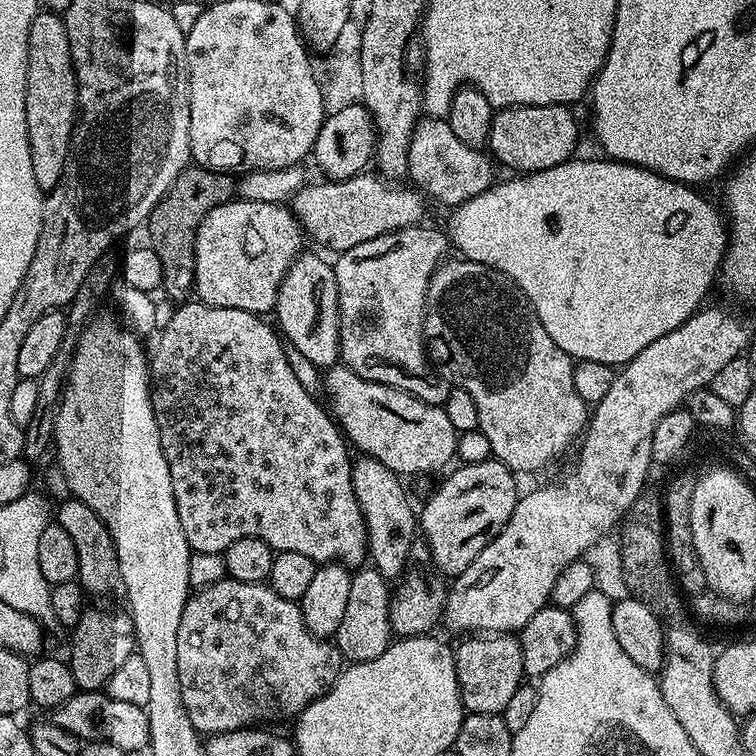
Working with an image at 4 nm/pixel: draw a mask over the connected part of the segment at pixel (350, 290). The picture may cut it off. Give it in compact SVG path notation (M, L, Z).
M413 226L382 234L335 257L340 311L340 360L362 378L410 393L427 404L443 405L449 383L430 363L424 338L424 307L434 270L449 255L450 240L436 228Z

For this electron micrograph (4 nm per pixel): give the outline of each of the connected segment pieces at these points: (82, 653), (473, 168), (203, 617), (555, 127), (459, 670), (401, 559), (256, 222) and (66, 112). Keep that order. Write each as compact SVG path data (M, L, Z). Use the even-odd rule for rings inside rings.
M85 607L78 626L71 633L72 656L67 657L72 667L74 682L82 692L99 692L107 685L110 674L136 652L136 635L132 618L127 611L107 612L104 608Z
M421 118L416 121L410 138L407 179L413 180L411 183L425 197L433 196L438 203L449 206L466 202L492 187L492 168L493 161L481 149L466 146L466 142L461 142L454 135L447 119Z
M225 578L193 591L182 610L182 623L178 626L178 682L182 682L182 702L186 706L186 714L190 714L190 722L201 734L233 732L239 728L260 726L265 723L263 720L295 721L300 712L306 710L306 706L310 706L310 702L314 702L331 688L332 683L340 677L345 664L344 656L336 649L331 639L316 636L309 630L302 618L299 603L282 598L282 594L275 592L267 583L238 582Z
M562 104L499 109L492 118L487 151L497 165L505 164L516 174L541 172L565 164L577 155L576 139L580 136L572 111L571 107Z
M472 634L460 645L455 645L456 677L460 687L460 700L465 713L494 714L499 716L506 710L514 690L525 683L522 666L522 646L512 634Z
M360 454L352 461L352 485L366 522L370 560L389 582L399 581L403 576L408 567L410 546L418 539L418 512L408 501L404 484L390 466L382 466L382 462L374 458Z
M233 198L222 206L214 206L198 226L194 246L194 296L199 303L268 314L276 307L282 282L296 257L305 247L306 233L300 227L291 207L257 200Z
M47 10L37 11L36 17L30 22L30 34L28 35L28 65L26 66L26 130L28 131L28 141L30 142L30 163L34 166L34 178L38 181L41 192L47 194L58 186L58 182L64 176L64 167L68 150L72 147L72 127L76 124L76 71L72 65L72 55L70 54L70 38L66 38L66 26L63 15Z

